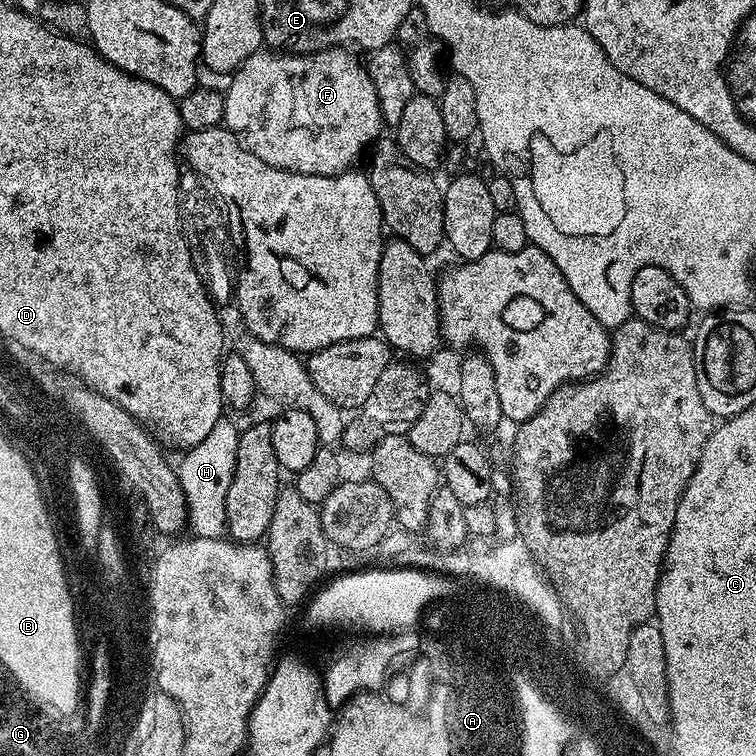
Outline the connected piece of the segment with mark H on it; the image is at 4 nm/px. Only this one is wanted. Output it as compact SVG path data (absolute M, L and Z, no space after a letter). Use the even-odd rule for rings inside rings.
M221 418L194 446L192 455L180 462L180 485L188 503L188 524L192 536L221 539L228 531L226 522L226 490L230 490L230 482L234 478L234 462L238 458L238 442L241 429L235 428L228 418Z

